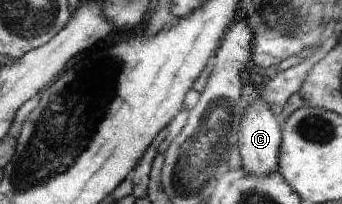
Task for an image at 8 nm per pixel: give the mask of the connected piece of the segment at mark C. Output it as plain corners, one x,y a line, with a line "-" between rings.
261,96
243,110
239,125
238,147
241,155
242,168
247,175
265,177
277,173
279,169
279,151
281,151
282,128
271,108

